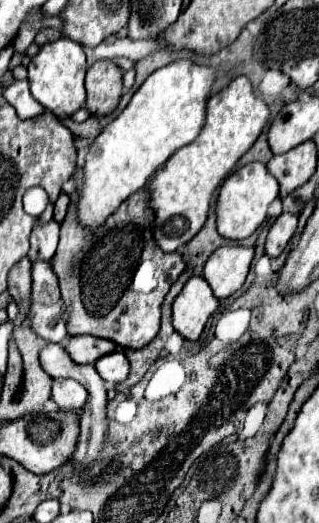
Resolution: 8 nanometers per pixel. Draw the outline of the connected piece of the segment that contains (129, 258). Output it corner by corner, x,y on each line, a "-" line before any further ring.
145,189
133,193
93,235
85,235
85,229
77,223
73,203
77,203
77,197
71,199
67,217
61,223
61,239
57,253
53,257
53,269
59,277
61,295
65,303
71,307
67,331
69,335
93,335
93,337
109,339
125,349
141,349
157,335
161,325
161,303
169,287
177,281
177,277
185,269
185,261
181,253
163,253
161,249
157,249
153,241
155,217
153,211
147,209

